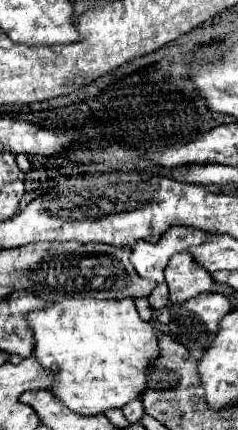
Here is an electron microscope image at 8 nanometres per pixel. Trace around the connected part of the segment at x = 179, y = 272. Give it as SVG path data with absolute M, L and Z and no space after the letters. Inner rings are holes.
M187 251L171 259L171 263L165 269L165 281L169 285L173 303L189 301L199 293L219 291L217 283L211 279L211 273L205 267L201 267Z

